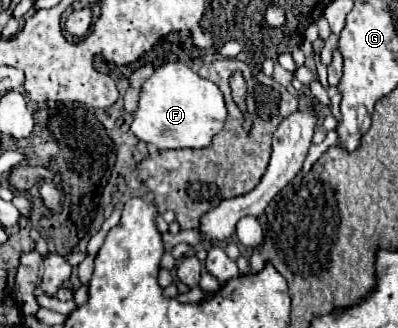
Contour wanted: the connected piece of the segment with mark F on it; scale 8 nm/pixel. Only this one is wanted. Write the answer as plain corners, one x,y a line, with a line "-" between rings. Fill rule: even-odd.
171,62
155,70
141,88
139,108
131,122
131,132
141,140
151,154
159,150
181,148
209,148
213,138
223,130
227,120
227,108
221,90
199,78
183,62

